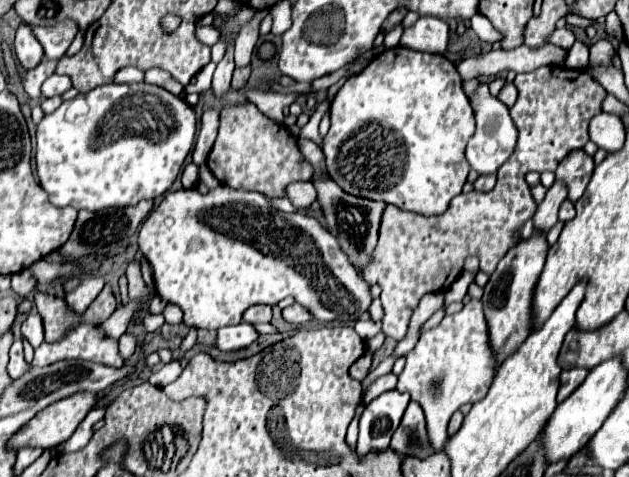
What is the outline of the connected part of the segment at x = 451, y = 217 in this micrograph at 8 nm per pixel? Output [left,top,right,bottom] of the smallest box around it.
[361,65,607,341]

